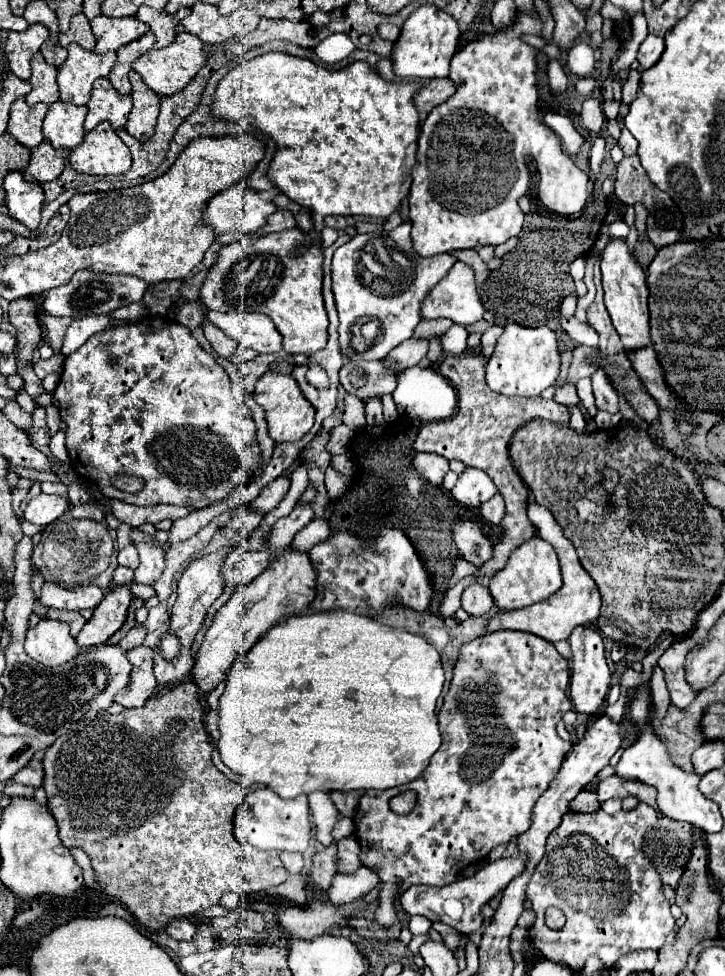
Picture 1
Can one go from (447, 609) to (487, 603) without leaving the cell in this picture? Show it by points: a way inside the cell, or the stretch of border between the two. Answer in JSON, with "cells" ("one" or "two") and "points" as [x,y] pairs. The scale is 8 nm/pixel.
{"cells":"two","points":[[461,608],[461,594],[463,594],[463,590],[465,590],[465,588],[468,588],[469,586],[471,586],[471,584],[474,584],[478,580]]}

